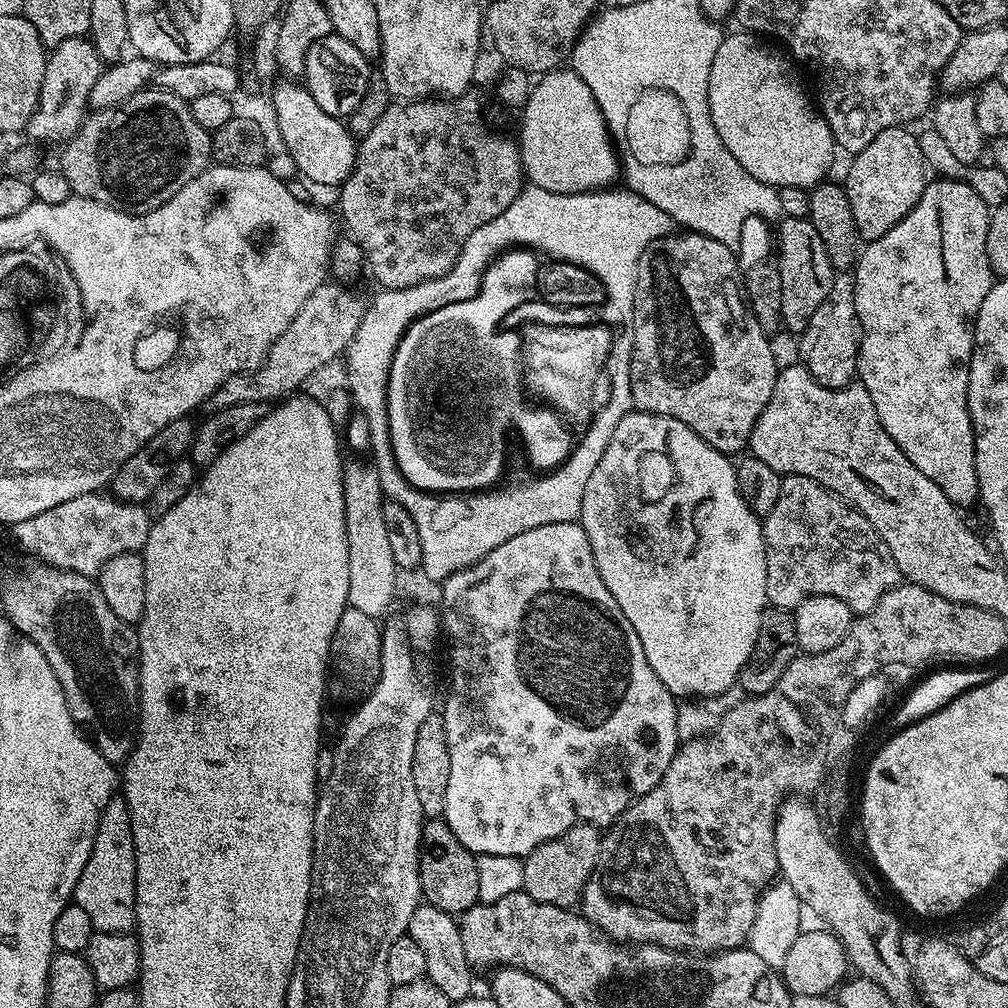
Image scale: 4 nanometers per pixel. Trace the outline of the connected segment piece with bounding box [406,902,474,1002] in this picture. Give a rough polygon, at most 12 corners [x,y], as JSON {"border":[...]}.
{"border":[[421,902],[406,933],[449,1002],[473,995],[457,917]]}

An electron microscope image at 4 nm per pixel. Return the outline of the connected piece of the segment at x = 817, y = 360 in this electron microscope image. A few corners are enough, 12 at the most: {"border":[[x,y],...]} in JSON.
{"border":[[855,273],[831,294],[798,338],[801,364],[824,388],[856,376],[860,320]]}

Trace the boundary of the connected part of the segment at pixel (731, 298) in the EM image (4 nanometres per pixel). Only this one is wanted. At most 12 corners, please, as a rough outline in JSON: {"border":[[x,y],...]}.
{"border":[[737,253],[638,258],[632,402],[749,447],[778,369]]}

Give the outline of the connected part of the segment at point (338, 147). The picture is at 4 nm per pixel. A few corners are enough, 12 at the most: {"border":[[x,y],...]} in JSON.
{"border":[[303,83],[271,89],[283,151],[309,185],[354,170],[357,137]]}

